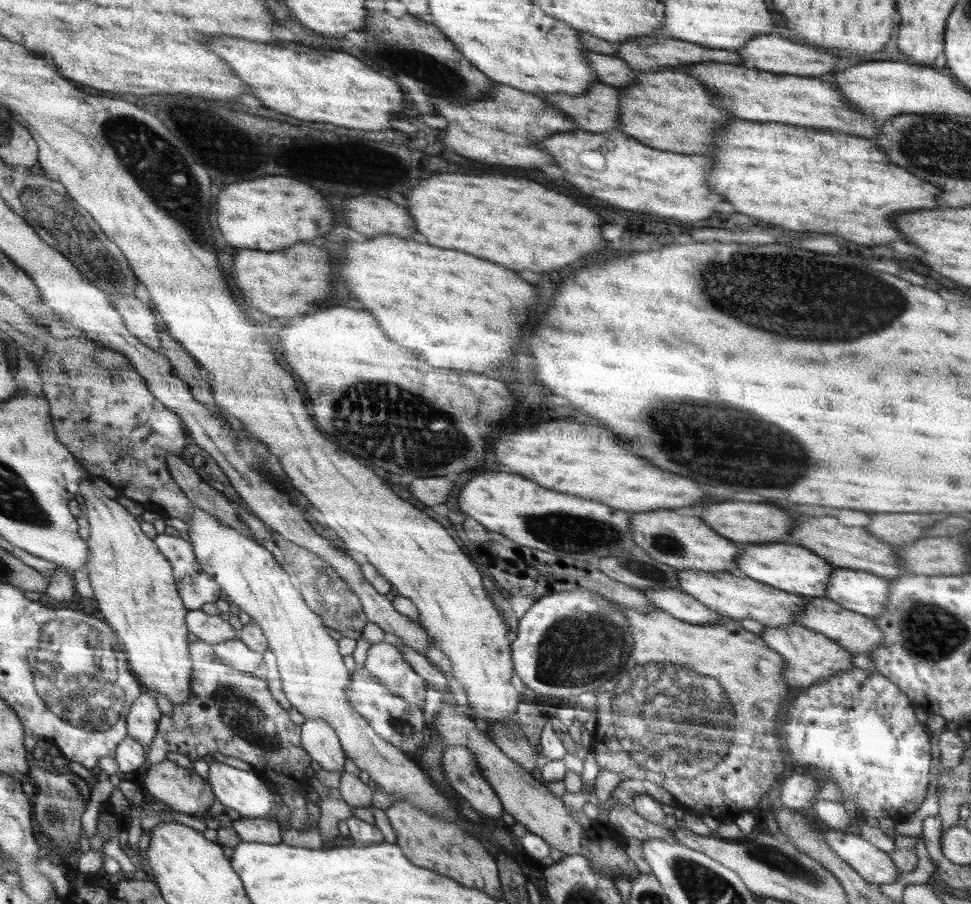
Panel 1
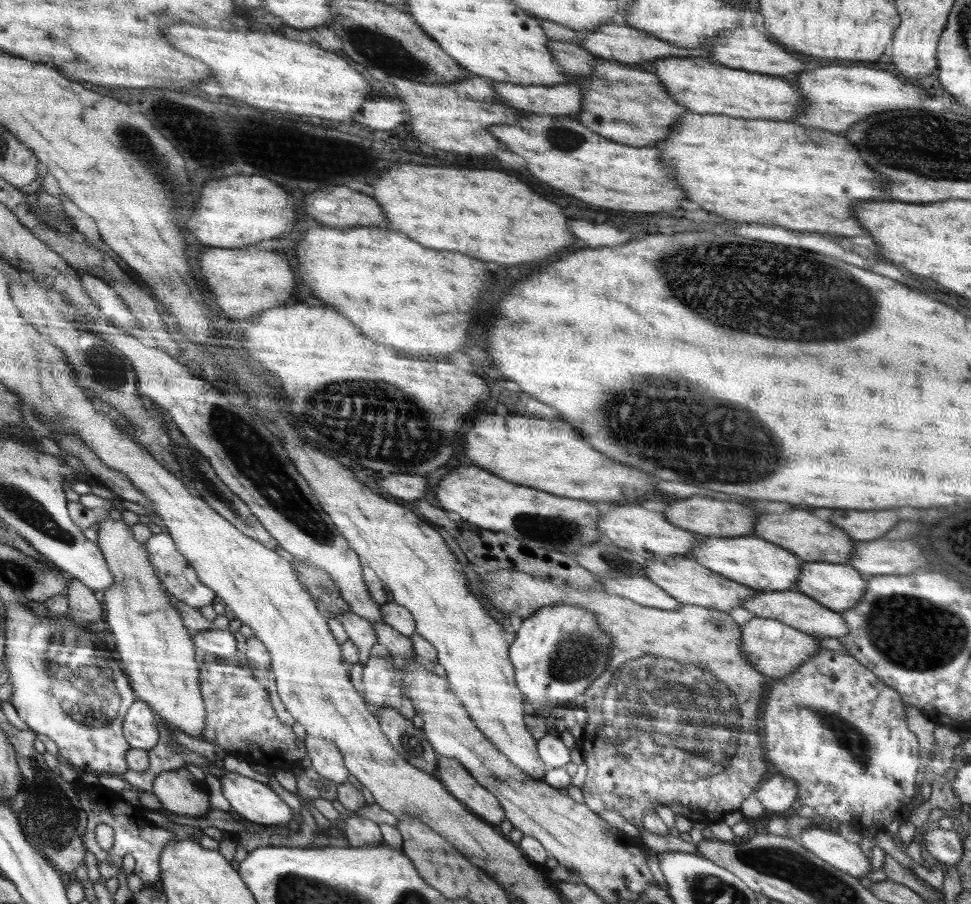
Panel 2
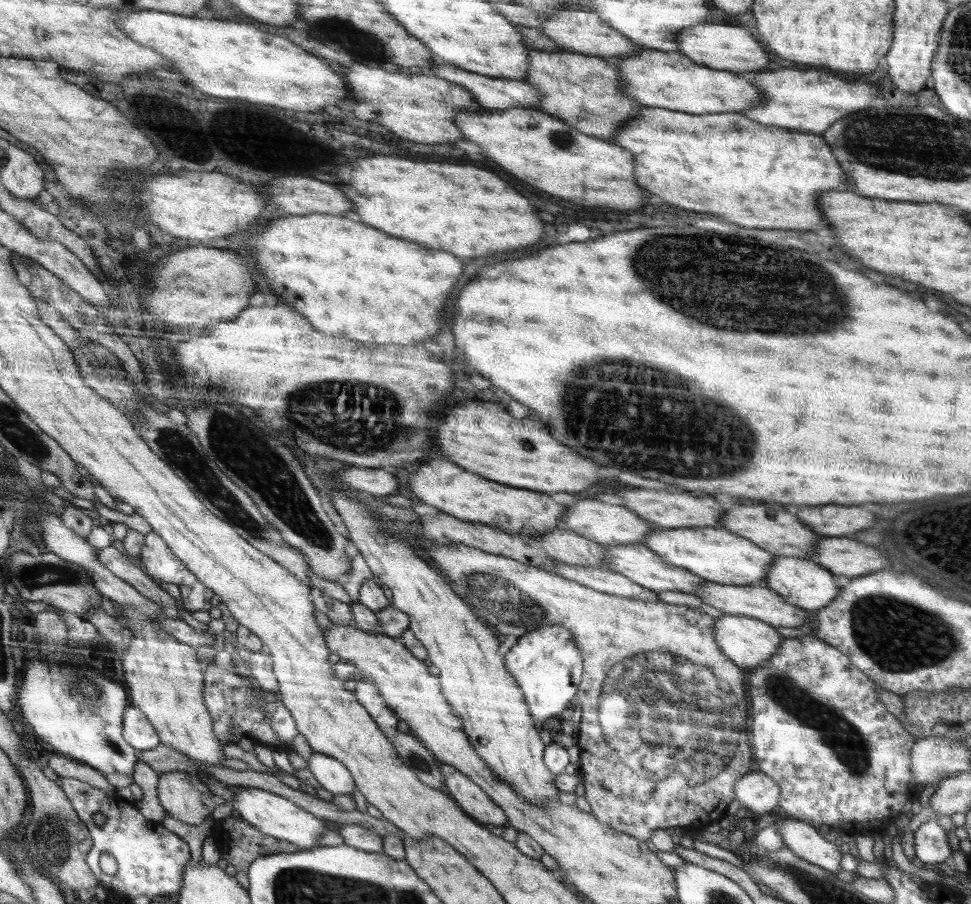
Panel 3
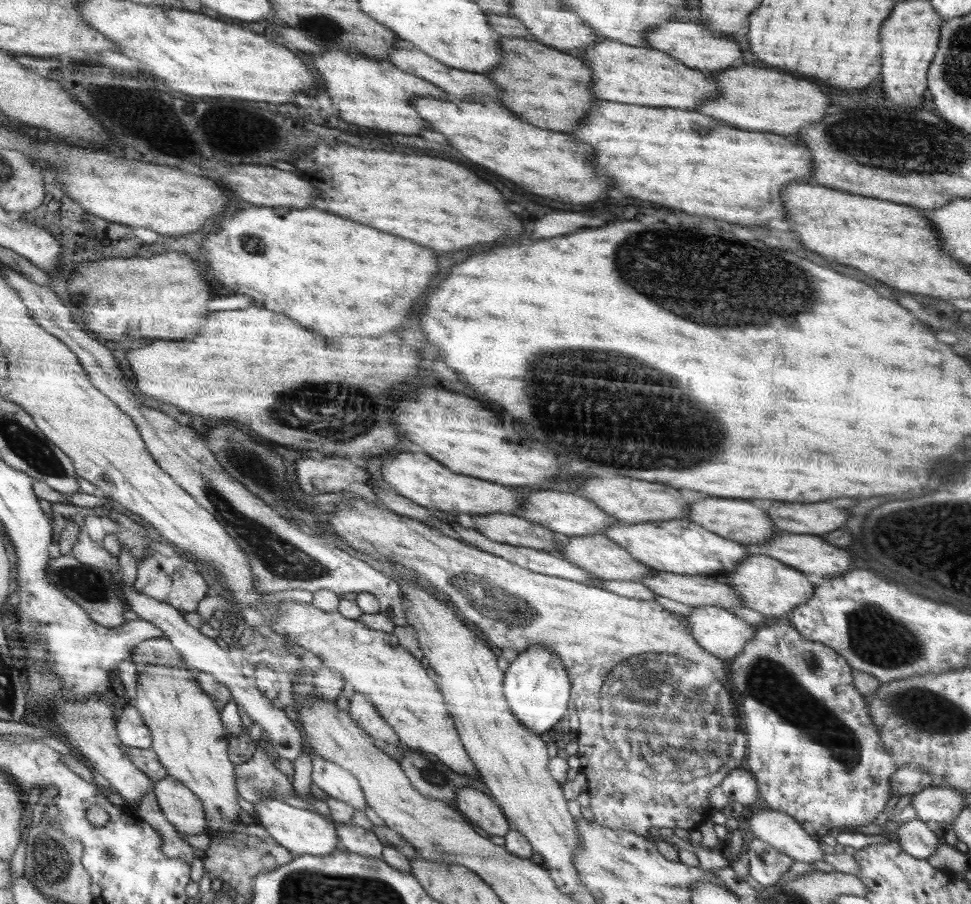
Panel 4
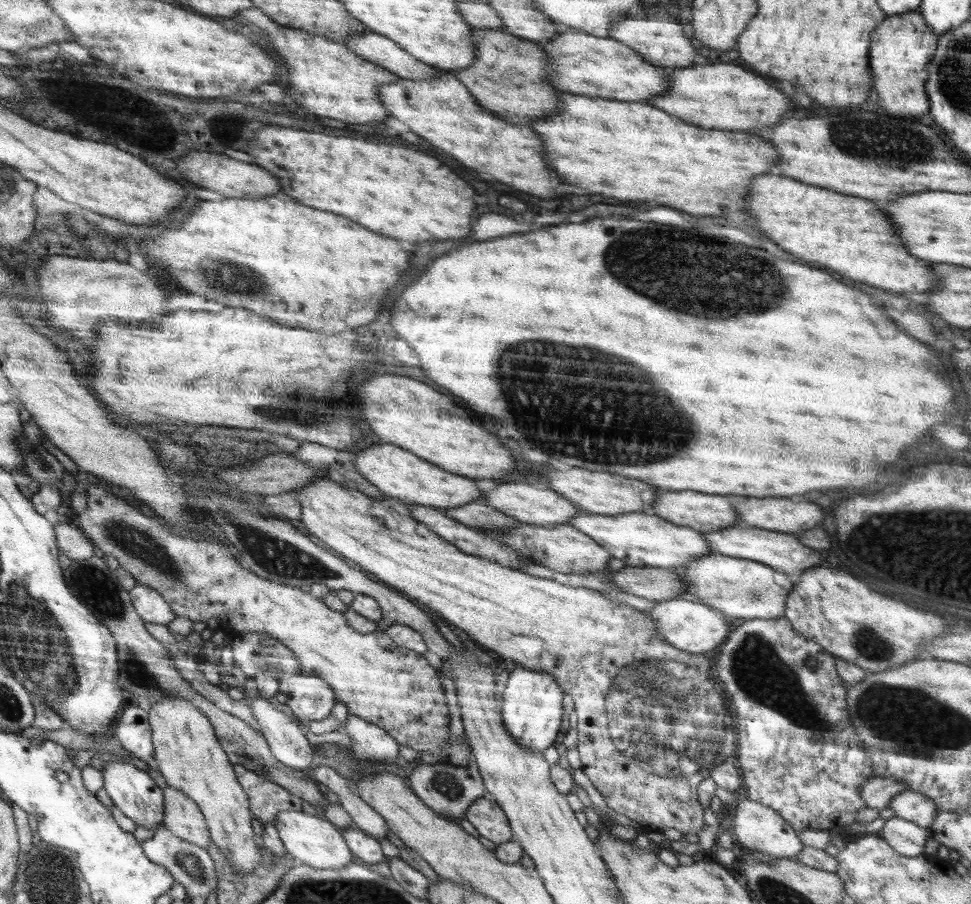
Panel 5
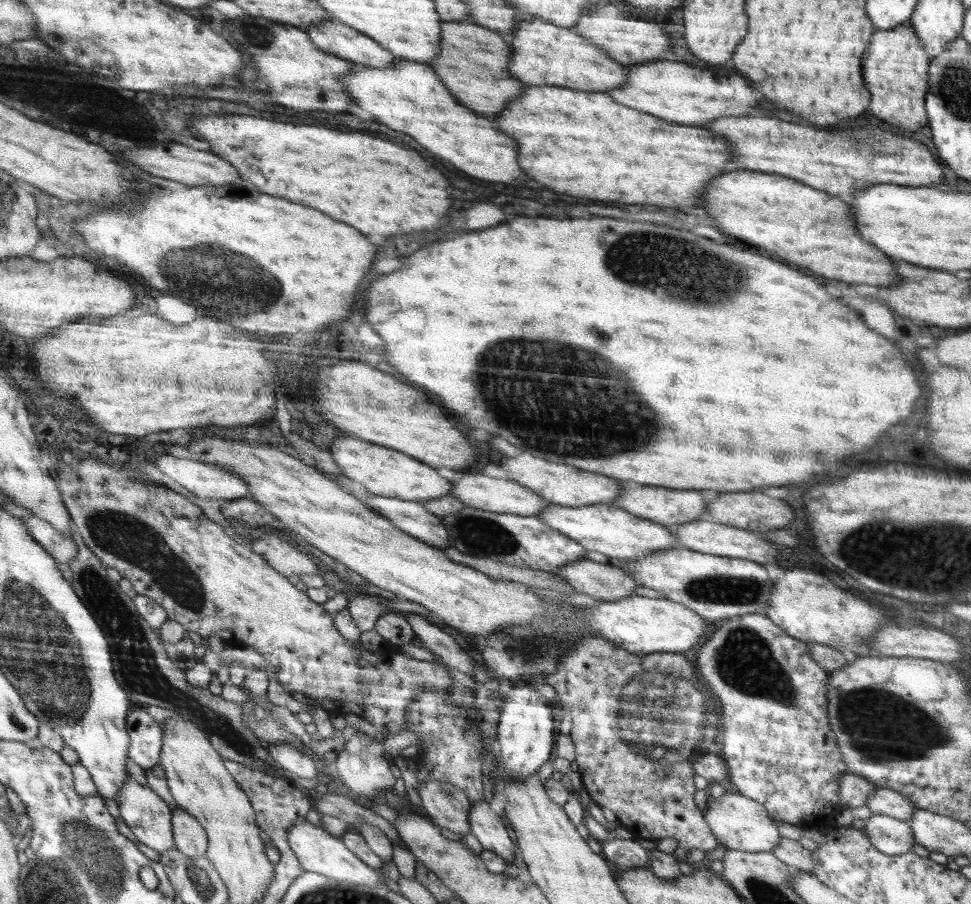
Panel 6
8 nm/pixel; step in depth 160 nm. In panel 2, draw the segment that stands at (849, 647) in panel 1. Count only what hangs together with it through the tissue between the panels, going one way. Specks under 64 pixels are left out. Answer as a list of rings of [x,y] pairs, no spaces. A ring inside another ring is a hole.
[[[796,590],[757,591],[740,606],[751,612],[756,617],[778,619],[797,630],[822,637],[840,639],[846,636],[848,628],[844,624],[844,618],[836,611],[829,610],[823,604],[817,603],[813,598]]]

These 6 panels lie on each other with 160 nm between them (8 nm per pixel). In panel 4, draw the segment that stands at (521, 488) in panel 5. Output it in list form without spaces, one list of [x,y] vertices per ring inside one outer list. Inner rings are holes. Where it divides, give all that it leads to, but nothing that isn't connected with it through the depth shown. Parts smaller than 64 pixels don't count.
[[[532,488],[521,490],[521,492],[524,494],[525,500],[520,516],[553,530],[559,536],[603,534],[612,521],[618,521],[612,515],[605,513],[599,506],[596,506],[596,503],[590,499],[576,496],[574,493],[563,493],[562,490],[554,491],[553,489],[532,490]]]

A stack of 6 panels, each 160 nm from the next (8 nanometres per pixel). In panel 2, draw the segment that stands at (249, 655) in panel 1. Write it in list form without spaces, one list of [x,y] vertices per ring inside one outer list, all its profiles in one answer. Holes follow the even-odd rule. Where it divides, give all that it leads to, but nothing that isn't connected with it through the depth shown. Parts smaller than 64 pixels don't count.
[[[209,629],[208,631],[192,632],[196,648],[200,648],[209,657],[234,661],[238,653],[235,636],[228,630]]]

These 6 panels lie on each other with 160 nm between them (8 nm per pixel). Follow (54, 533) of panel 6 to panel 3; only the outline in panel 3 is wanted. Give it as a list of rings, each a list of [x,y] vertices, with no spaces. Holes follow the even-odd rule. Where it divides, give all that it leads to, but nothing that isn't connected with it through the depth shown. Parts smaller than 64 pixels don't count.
[[[112,544],[106,548],[96,548],[95,551],[99,561],[108,567],[108,570],[111,570],[127,583],[131,583],[140,594],[159,603],[159,606],[164,608],[164,612],[167,612],[166,618],[181,619],[176,599],[150,579],[142,569],[136,567],[132,561],[122,555]]]

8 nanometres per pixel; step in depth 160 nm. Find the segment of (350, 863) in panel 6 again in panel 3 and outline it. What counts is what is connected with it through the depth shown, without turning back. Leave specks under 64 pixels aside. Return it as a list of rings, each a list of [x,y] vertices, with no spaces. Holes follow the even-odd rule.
[[[244,787],[235,794],[231,805],[233,810],[240,812],[242,819],[255,826],[260,832],[282,839],[284,842],[288,842],[288,844],[296,844],[302,850],[316,848],[316,841],[325,829],[324,825],[320,823],[320,819],[311,812],[304,810],[291,800],[286,800],[283,796],[278,796],[264,789]]]

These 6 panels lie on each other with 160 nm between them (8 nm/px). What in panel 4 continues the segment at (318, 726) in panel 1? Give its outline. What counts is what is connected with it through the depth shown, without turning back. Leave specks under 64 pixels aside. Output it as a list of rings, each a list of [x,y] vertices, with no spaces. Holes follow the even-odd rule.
[[[317,756],[312,760],[311,779],[328,796],[344,801],[354,810],[367,807],[365,796],[359,782],[351,772]]]

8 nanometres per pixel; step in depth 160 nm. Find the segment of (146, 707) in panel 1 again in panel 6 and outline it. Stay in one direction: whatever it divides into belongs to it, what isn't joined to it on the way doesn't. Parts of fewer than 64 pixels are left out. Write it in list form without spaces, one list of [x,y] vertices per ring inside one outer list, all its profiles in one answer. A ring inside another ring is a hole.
[[[137,708],[127,716],[130,734],[130,758],[146,772],[159,765],[163,730],[144,708]]]

